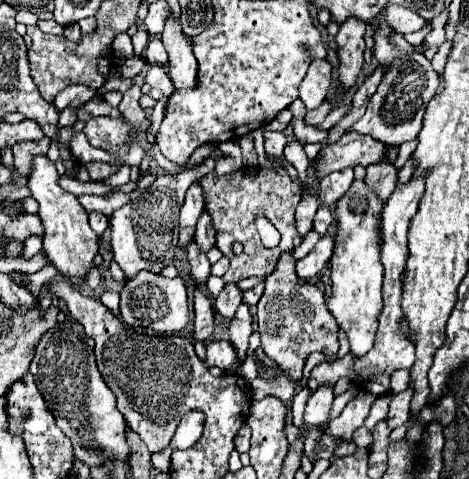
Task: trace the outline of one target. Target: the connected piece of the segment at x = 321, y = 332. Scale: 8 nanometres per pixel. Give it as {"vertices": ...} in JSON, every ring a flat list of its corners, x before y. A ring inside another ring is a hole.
{"vertices":[[292,252,282,254,276,270,268,274,264,282,264,294,258,302,256,322,262,336,264,354,272,358,294,382,302,380,304,364,312,352,322,352,328,358,338,352,339,328,332,314,328,312,324,292,315,285,300,287]]}

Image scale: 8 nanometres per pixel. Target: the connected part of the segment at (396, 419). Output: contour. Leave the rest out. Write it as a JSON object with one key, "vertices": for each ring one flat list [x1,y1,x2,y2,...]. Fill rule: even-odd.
{"vertices":[[412,382,408,384,408,388,406,388,404,392,392,394,390,412,388,412,388,424,390,424,390,428,396,428,396,426,408,422,408,418,410,418,410,400,412,400,412,394,414,394]]}

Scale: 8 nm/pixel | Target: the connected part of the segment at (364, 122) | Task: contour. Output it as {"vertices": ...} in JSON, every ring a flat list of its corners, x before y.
{"vertices":[[376,16,380,30,374,34,374,56,380,64,386,66,384,80,378,86,378,92,368,102,366,114,352,124,352,132,374,136,376,140,388,146,400,146,408,140,414,140,422,128,422,118,428,102,432,100,438,88,438,74,432,70,430,60,424,54,418,54,412,44,404,40,402,34,394,34,390,26,384,22,384,16]]}

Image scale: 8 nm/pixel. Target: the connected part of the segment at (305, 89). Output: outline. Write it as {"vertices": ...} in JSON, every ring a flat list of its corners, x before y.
{"vertices":[[312,60,306,78,300,84,300,98,306,108,316,108,326,100,326,92,330,88,332,66,326,60]]}

